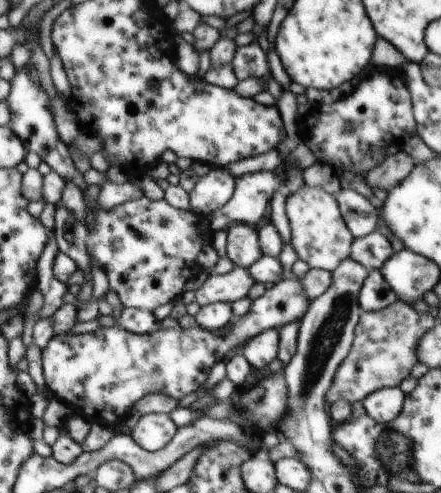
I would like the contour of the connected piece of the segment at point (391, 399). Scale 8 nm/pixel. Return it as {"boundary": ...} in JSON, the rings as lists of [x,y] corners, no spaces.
{"boundary":[[[399,387],[384,388],[362,400],[364,410],[376,423],[388,423],[402,411],[405,394]]]}

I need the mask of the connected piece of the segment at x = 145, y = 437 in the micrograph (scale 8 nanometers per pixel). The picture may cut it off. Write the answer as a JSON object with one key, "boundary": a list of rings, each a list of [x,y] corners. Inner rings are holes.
{"boundary":[[[157,413],[143,415],[129,434],[143,450],[155,452],[167,446],[177,430],[168,415]]]}

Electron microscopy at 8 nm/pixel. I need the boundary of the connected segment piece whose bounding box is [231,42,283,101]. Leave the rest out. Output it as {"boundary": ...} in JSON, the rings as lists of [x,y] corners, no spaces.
{"boundary":[[[257,42],[242,48],[238,47],[231,66],[237,81],[248,78],[265,79],[267,91],[274,96],[275,100],[279,100],[283,88],[271,75],[267,55]]]}

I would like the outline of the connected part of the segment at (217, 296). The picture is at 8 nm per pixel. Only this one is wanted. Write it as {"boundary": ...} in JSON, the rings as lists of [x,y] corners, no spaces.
{"boundary":[[[236,267],[228,274],[210,273],[208,279],[196,290],[196,303],[200,307],[213,303],[228,302],[245,298],[256,282],[246,268]]]}

